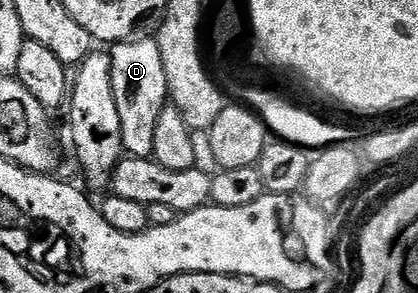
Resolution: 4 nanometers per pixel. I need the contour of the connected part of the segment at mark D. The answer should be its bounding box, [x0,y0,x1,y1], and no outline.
[110,38,169,158]

